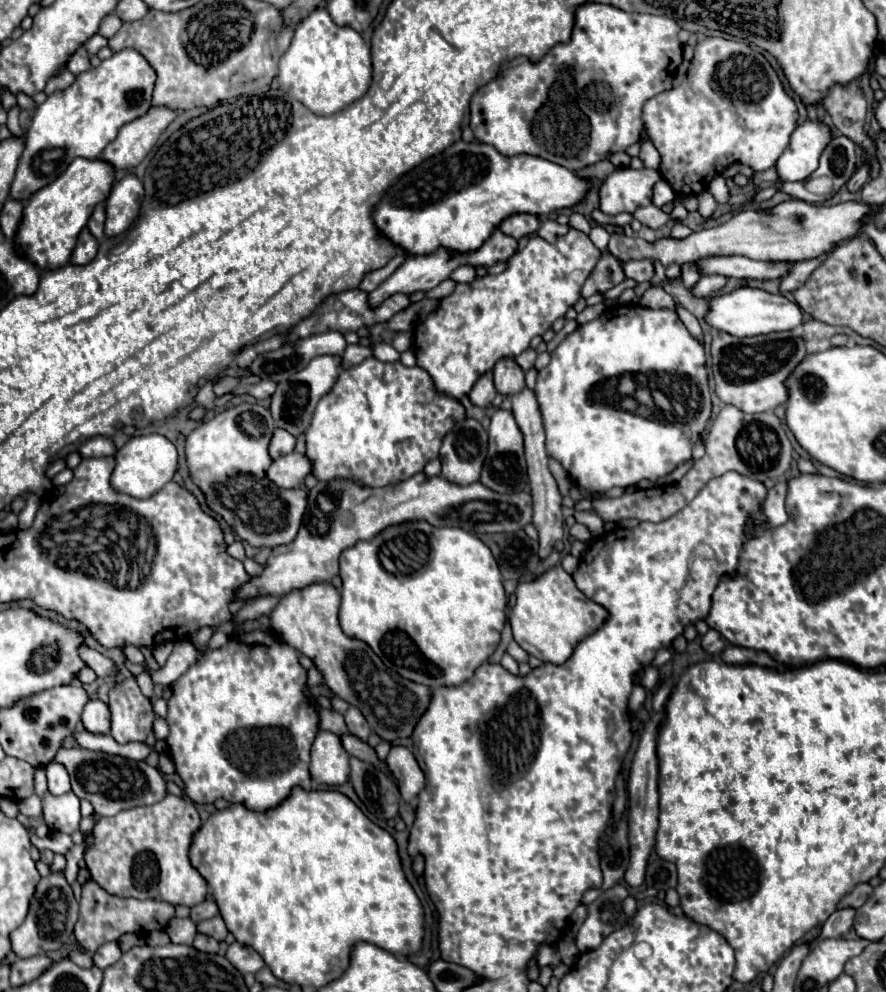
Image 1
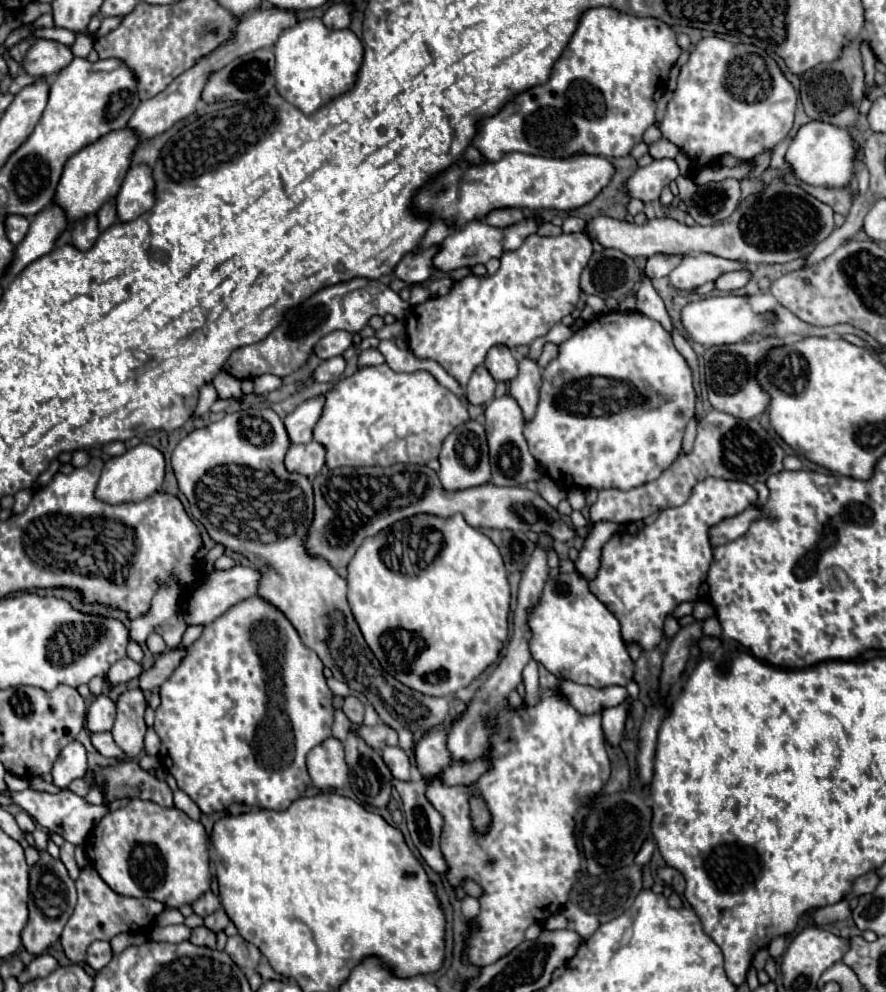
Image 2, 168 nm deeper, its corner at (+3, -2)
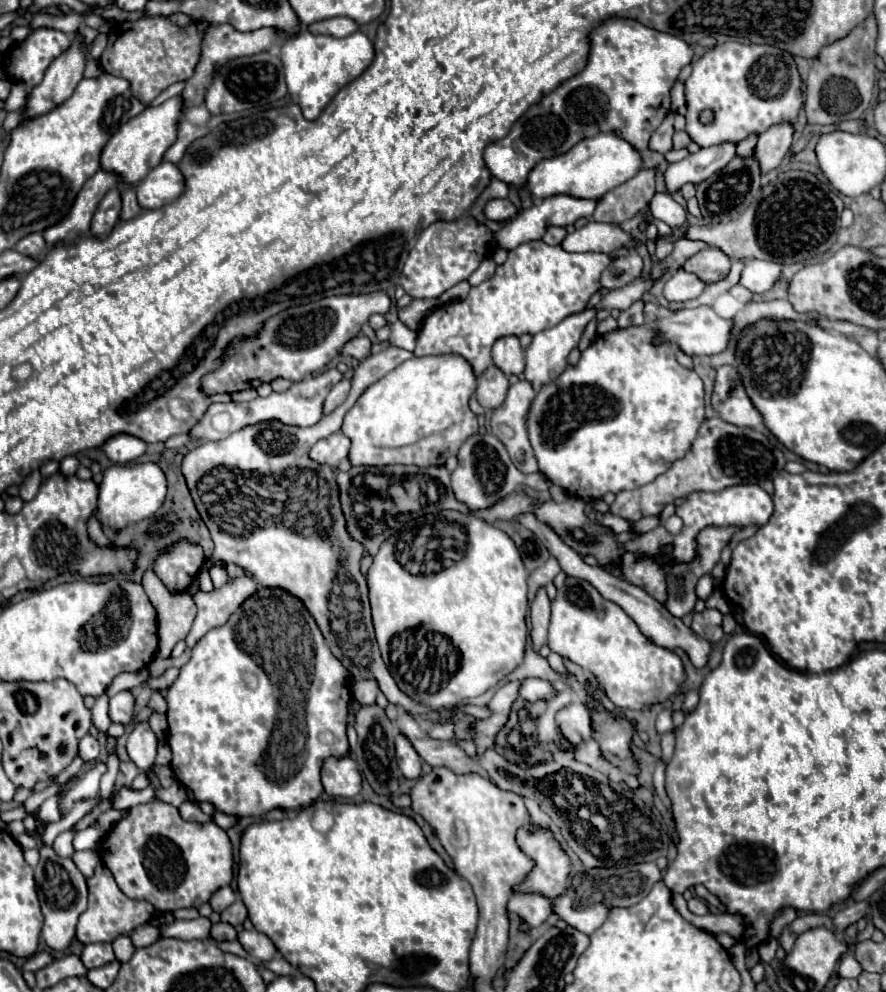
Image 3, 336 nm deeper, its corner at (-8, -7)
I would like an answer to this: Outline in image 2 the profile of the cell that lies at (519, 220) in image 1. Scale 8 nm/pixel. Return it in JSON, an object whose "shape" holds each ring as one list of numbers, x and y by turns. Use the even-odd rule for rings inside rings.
{"shape":[[499,208,499,210,491,210,485,216,485,222,489,222,491,226,511,226,513,222,521,222,523,212,519,208]]}

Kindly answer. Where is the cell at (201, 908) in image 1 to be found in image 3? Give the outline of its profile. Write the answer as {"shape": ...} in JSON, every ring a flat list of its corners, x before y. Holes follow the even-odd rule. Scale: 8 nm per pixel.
{"shape":[[222,887,222,889,218,889,218,891,212,895,210,905,212,905,212,911,222,913,222,911,228,909,234,901,236,901,236,897,234,897,232,889,230,889,230,887]]}

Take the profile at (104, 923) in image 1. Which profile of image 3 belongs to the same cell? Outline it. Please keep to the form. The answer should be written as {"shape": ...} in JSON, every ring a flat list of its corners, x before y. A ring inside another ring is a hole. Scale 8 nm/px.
{"shape":[[102,863,96,865,94,877,88,879,88,909,80,915,76,927,76,939,82,945,96,943,96,941,114,941,120,935,132,935,138,927,148,925,150,919,156,917,156,909,148,901,134,901,128,899,120,887,116,885,112,873]]}

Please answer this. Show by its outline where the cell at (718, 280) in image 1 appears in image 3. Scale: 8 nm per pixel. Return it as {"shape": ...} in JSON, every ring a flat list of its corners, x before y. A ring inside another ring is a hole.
{"shape":[[746,261,746,267,740,275,740,285,752,293,766,293,780,277,780,265,772,261]]}

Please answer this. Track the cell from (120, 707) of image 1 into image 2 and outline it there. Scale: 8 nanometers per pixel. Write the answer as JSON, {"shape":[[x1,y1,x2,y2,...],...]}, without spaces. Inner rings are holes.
{"shape":[[131,688,123,692,117,700,117,718,111,730,115,744,123,750,129,760,135,760,143,750,143,736,145,736,145,698,139,688]]}

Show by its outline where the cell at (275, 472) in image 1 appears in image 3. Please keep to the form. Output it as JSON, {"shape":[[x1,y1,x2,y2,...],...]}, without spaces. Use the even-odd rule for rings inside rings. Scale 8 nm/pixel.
{"shape":[[334,433,326,439,320,439,312,449,310,449,310,459,316,463,330,465,332,469,338,467,338,463,348,457,350,451,350,439,344,437,342,433]]}

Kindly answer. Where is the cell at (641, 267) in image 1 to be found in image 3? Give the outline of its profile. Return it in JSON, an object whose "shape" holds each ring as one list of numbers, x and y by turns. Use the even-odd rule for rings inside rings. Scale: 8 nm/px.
{"shape":[[718,249,698,251,688,259,688,263,684,263,684,271,696,273,706,283,722,279,728,273,728,269,730,269,730,259]]}

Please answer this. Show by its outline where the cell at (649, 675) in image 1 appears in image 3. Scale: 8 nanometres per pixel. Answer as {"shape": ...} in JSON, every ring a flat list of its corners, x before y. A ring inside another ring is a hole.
{"shape":[[528,679,528,681,524,681,524,685,520,689,520,699,528,701,528,703,536,703,540,699,548,701,548,699,552,699,556,695,558,695,558,691,546,679]]}

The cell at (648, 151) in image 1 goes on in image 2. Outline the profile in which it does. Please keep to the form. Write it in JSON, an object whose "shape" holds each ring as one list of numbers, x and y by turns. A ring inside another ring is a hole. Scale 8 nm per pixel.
{"shape":[[665,138,657,140,655,144,649,146,649,154,653,158,675,158,677,156,677,146]]}

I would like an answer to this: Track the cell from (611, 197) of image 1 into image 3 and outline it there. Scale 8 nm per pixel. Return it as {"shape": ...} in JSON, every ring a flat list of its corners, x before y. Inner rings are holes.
{"shape":[[722,143,708,149,700,149,698,153,688,155,678,163,670,163,668,169,664,171,666,191,672,195,686,183,698,185,716,171,722,171,736,155,734,149,736,149,734,143]]}

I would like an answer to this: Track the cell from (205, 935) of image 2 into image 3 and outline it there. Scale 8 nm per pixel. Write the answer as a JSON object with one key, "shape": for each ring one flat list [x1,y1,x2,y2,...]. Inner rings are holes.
{"shape":[[216,923,216,925,212,925,212,929,210,929,210,937,212,937,214,941,218,941,218,943,234,941,234,939,236,939,236,931,234,931,234,927,228,925,228,923]]}

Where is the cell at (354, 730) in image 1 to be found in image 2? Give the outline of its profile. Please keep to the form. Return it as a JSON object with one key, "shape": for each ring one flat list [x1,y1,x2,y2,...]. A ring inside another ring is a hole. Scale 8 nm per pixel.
{"shape":[[347,696,345,704,343,704,343,712,345,716,353,722,353,724,361,724,363,722,363,702,357,696]]}

